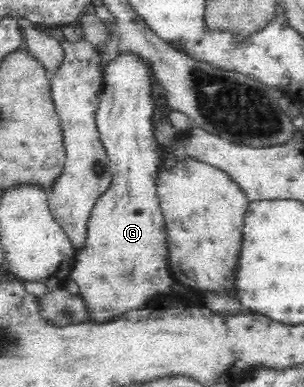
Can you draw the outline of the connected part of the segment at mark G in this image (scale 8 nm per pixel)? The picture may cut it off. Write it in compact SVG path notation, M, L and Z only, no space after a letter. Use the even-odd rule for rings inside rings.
M120 55L116 59L109 61L103 70L104 86L99 97L99 104L96 110L97 126L100 132L100 139L104 144L107 156L110 160L109 168L112 172L112 183L108 187L108 191L100 196L96 202L94 209L88 221L88 231L86 237L86 245L80 249L79 253L75 253L76 261L72 266L72 273L69 273L70 279L74 280L79 286L79 296L84 300L85 305L85 321L93 322L94 324L107 324L114 321L119 315L133 309L146 308L148 303L153 302L157 296L170 292L175 279L171 276L168 261L168 248L167 248L167 229L165 228L165 221L162 210L159 206L159 199L156 189L156 176L159 170L159 153L156 153L158 142L154 138L154 128L152 126L152 115L154 110L154 99L151 92L151 76L150 69L144 61L139 57L132 55Z

